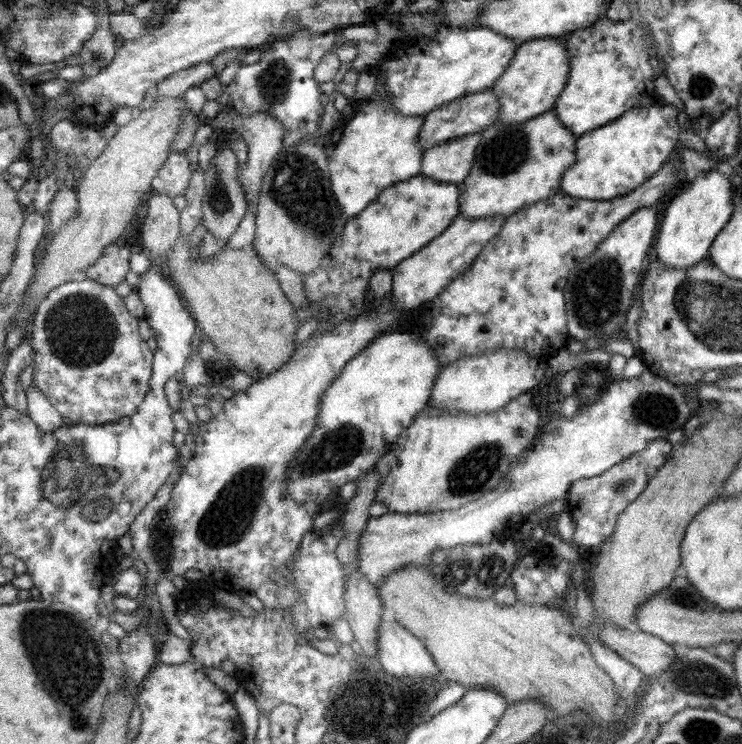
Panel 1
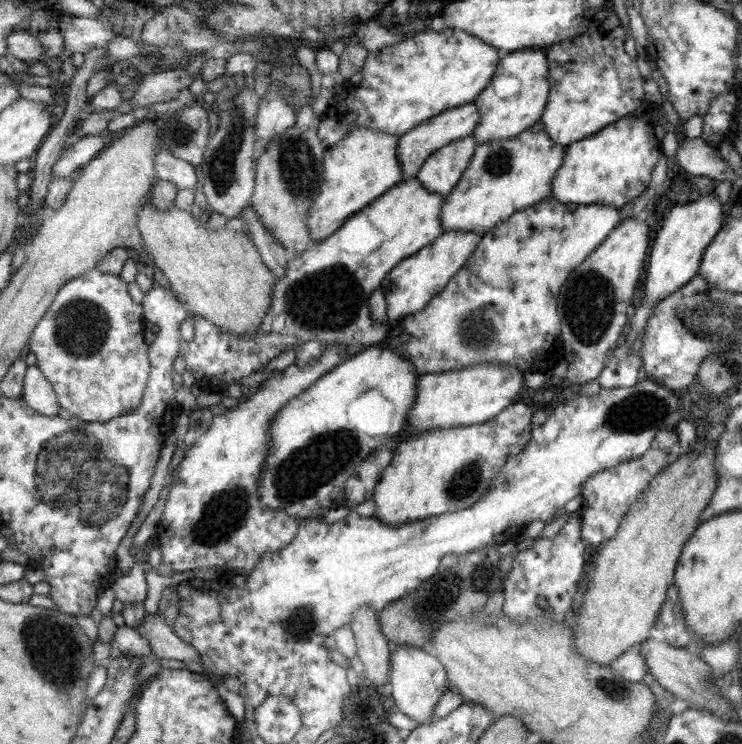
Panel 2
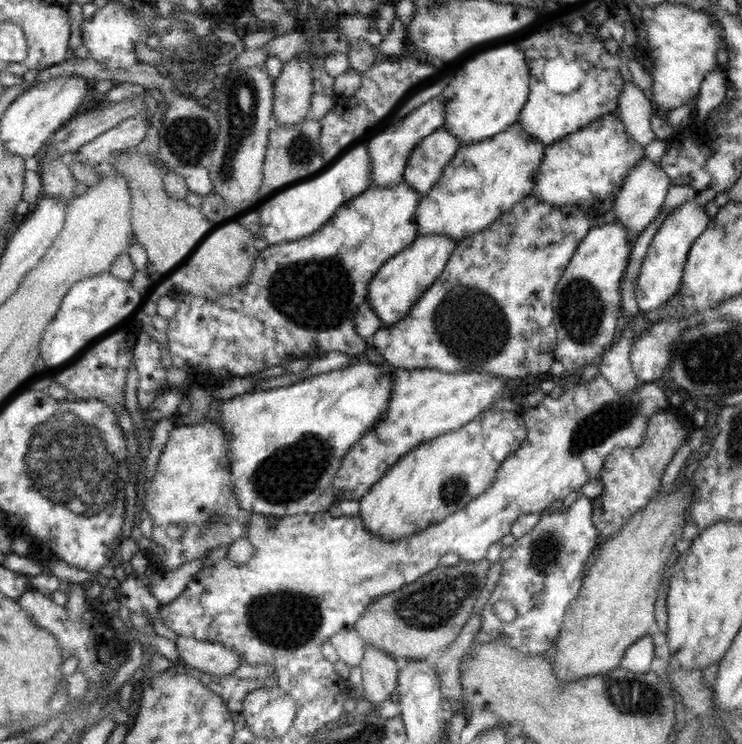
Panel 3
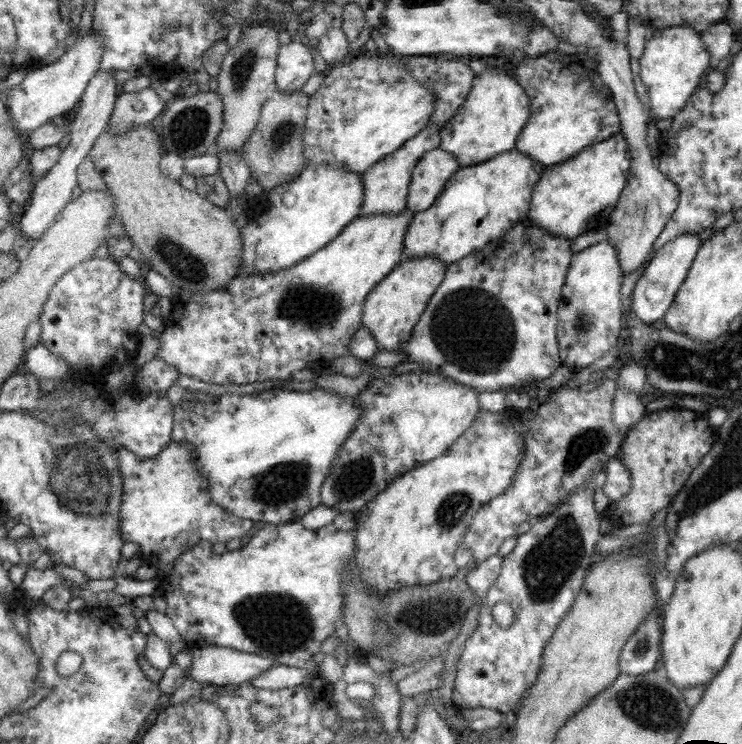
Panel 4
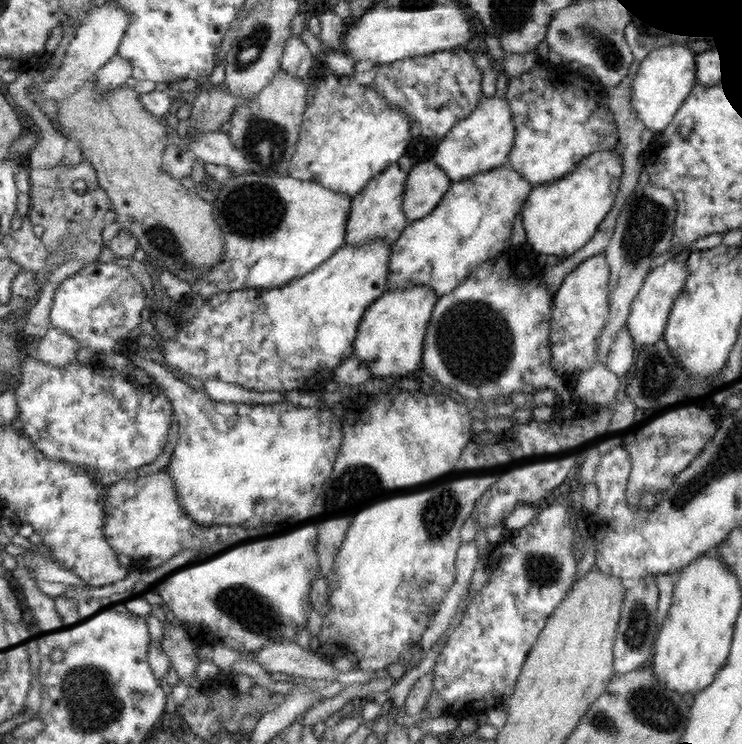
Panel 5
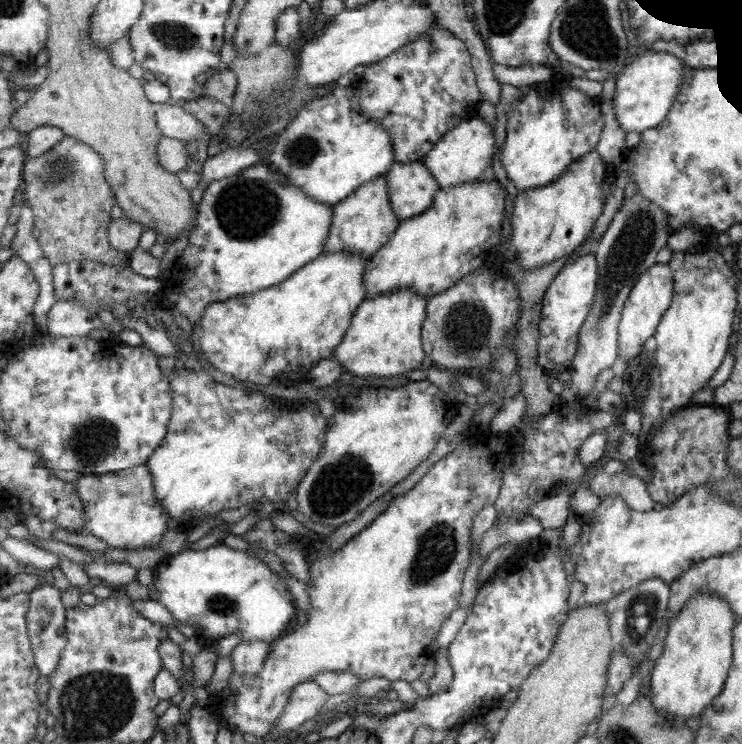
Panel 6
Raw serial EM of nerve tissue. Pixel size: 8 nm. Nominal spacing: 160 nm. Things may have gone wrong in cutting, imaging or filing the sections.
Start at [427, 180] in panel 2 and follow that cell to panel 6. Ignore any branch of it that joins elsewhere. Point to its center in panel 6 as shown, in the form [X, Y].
[411, 188]

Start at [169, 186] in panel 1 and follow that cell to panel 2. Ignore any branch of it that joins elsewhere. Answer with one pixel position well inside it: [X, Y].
[186, 177]

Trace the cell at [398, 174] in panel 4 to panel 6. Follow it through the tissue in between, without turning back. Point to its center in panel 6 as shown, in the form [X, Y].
[364, 222]

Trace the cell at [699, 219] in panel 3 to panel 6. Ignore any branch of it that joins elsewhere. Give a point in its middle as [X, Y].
[651, 296]

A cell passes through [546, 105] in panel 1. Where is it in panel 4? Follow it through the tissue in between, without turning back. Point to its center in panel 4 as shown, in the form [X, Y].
[490, 121]

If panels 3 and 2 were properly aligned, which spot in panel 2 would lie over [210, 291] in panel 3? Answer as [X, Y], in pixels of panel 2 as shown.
[218, 302]

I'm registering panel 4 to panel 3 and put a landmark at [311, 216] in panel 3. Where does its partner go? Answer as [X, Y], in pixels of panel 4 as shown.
[319, 227]

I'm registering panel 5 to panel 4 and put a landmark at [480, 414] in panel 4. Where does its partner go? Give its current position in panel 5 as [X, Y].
[486, 431]

